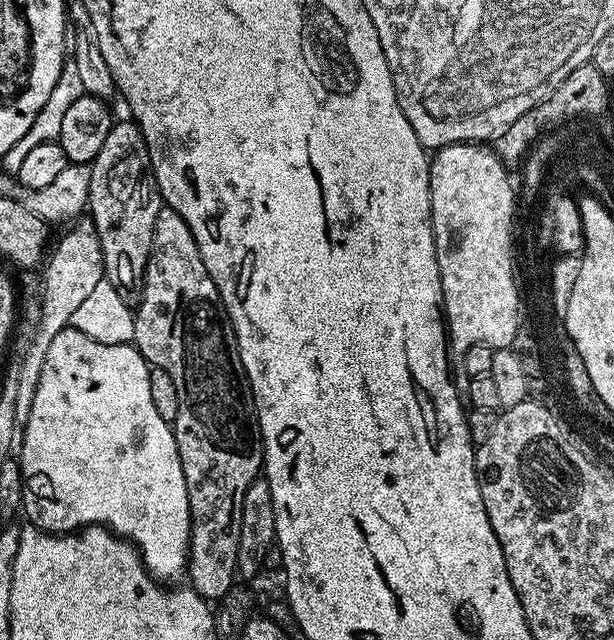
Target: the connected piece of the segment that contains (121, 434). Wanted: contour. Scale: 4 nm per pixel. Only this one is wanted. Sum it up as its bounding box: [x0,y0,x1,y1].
[18,326,192,582]

